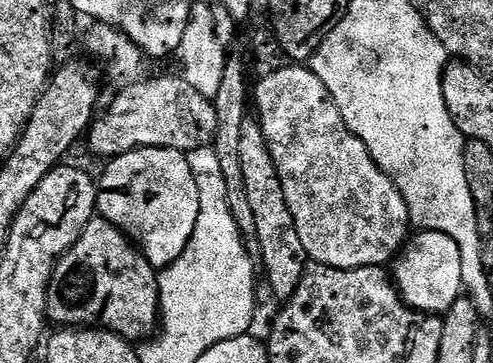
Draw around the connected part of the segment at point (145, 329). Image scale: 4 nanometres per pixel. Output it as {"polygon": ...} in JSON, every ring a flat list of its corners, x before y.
{"polygon":[[93,218,89,224,82,230,82,234,78,238,78,242,74,242,74,246,70,246,70,250,65,256,61,256,59,262,56,263,54,274,50,278,50,286,48,287,48,314,47,319,52,320,61,329,66,328,102,328,105,332,113,332,122,337,123,340,129,342,143,342,157,331,160,322,160,281,158,279,157,269,144,256,144,253,124,235,120,229,115,228,112,223,103,218]]}

